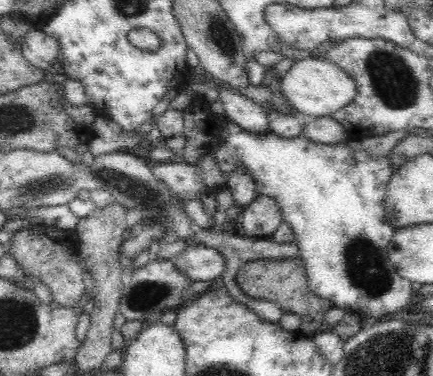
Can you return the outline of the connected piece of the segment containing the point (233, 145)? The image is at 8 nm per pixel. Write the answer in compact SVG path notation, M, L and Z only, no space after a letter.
M194 95L189 104L185 105L182 110L183 122L183 132L184 140L186 146L180 152L178 160L188 163L190 165L196 166L201 158L204 156L214 157L220 173L224 175L224 185L226 186L227 180L232 173L236 171L248 171L254 181L254 191L256 191L256 196L264 195L270 197L277 202L280 212L283 216L283 222L290 225L295 234L295 243L298 245L299 256L302 257L307 270L307 279L310 290L317 294L320 298L331 300L334 306L342 308L344 310L352 310L353 312L358 312L362 316L370 317L370 320L377 319L372 318L372 316L382 316L382 314L390 314L390 312L396 312L400 310L402 306L408 304L408 300L412 298L412 283L406 281L398 274L394 263L389 259L388 245L390 240L392 240L394 232L394 226L390 224L390 221L386 216L386 209L383 205L385 194L394 172L392 163L390 162L390 153L382 157L373 157L366 150L357 150L351 148L345 142L342 144L319 144L314 142L309 138L304 138L303 135L296 136L296 138L282 138L278 134L273 132L266 132L266 134L252 134L248 130L244 130L241 126L235 124L230 118L225 115L216 115L210 111L210 102L208 102L204 97Z

